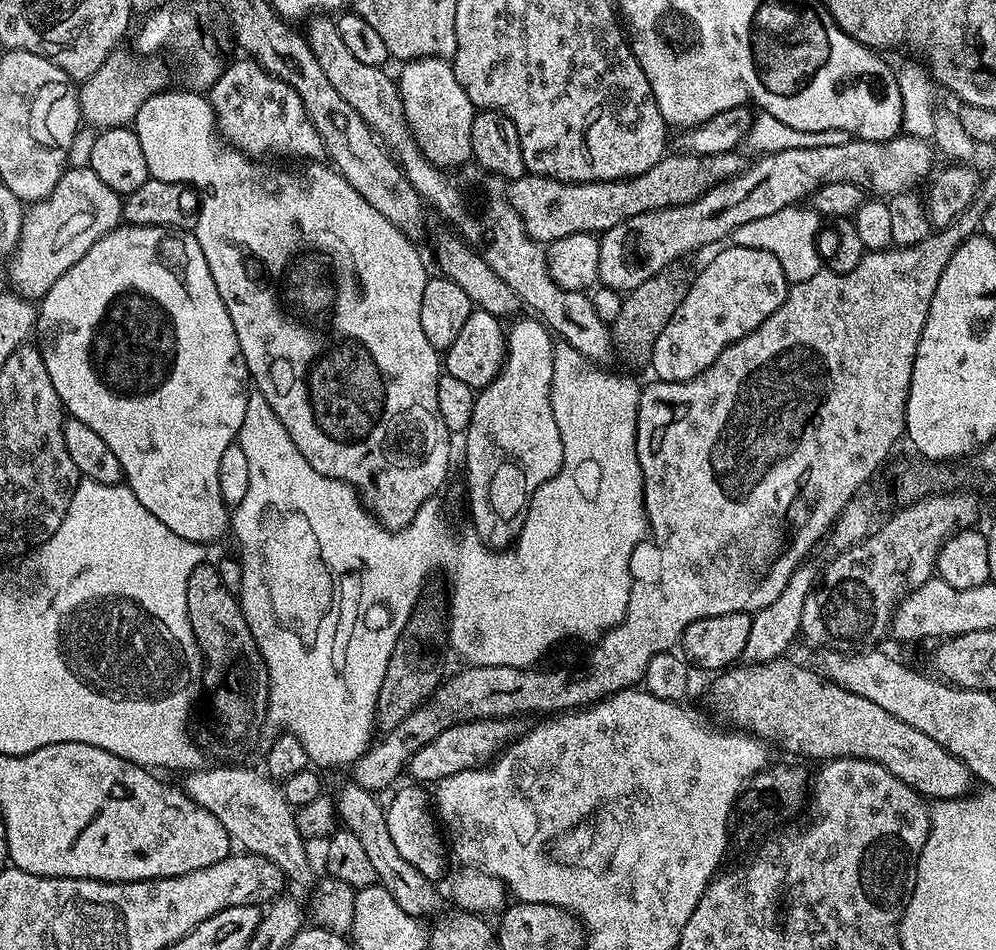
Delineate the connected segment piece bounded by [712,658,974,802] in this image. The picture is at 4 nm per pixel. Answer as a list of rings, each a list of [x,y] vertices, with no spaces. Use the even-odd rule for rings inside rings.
[[[788,658],[779,660],[771,660],[765,664],[749,664],[745,663],[744,668],[741,666],[733,666],[727,670],[721,671],[720,676],[712,684],[712,708],[724,720],[729,720],[729,725],[735,726],[740,730],[747,730],[751,735],[760,737],[765,742],[773,742],[777,740],[782,747],[788,752],[793,752],[796,756],[805,756],[808,760],[816,760],[815,762],[823,762],[825,760],[841,760],[844,756],[853,756],[855,760],[869,760],[875,764],[882,765],[886,770],[890,770],[890,774],[894,774],[894,778],[898,778],[902,782],[906,782],[906,786],[910,786],[913,790],[920,793],[921,796],[929,801],[937,800],[959,800],[961,796],[969,795],[971,784],[974,784],[974,777],[969,768],[958,758],[954,758],[954,754],[950,754],[950,750],[946,750],[942,746],[938,746],[938,742],[934,742],[934,738],[926,738],[926,734],[922,734],[922,730],[914,730],[914,726],[906,726],[906,722],[902,722],[902,718],[894,718],[894,714],[889,714],[887,710],[882,710],[882,706],[878,706],[875,702],[870,702],[870,698],[862,698],[862,694],[854,694],[850,690],[846,690],[841,684],[834,684],[831,680],[825,678],[819,671],[807,672],[804,668],[799,668],[796,664],[791,664]]]

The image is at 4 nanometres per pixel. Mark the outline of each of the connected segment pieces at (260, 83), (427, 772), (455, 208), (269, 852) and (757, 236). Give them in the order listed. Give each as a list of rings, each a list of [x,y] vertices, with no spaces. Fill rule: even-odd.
[[[244,58],[248,60],[236,60],[232,65],[225,67],[223,71],[221,71],[220,77],[215,80],[212,84],[210,91],[207,93],[208,101],[212,104],[213,110],[216,112],[216,127],[223,139],[227,141],[227,143],[231,144],[232,147],[238,149],[240,152],[246,153],[248,156],[253,158],[264,158],[269,154],[267,152],[281,152],[282,155],[288,156],[312,156],[308,158],[316,158],[321,155],[322,145],[320,143],[320,136],[314,130],[314,126],[310,122],[310,118],[306,114],[306,110],[302,106],[302,100],[298,98],[298,94],[293,90],[286,82],[282,82],[277,76],[272,76],[266,69],[261,66],[261,64],[256,63],[255,59],[252,58]]]
[[[515,719],[507,720],[465,720],[442,730],[426,746],[422,746],[413,753],[407,765],[407,771],[412,771],[411,779],[416,782],[432,780],[438,782],[450,774],[456,774],[467,768],[475,768],[491,761],[505,746],[512,743],[517,736],[521,735]]]
[[[320,14],[309,19],[307,24],[306,39],[310,50],[314,50],[314,58],[318,58],[318,66],[322,66],[322,74],[326,74],[330,86],[334,86],[334,90],[338,90],[338,94],[342,94],[342,98],[346,98],[346,102],[354,106],[357,114],[372,127],[420,199],[431,207],[433,204],[453,224],[451,227],[460,239],[480,253],[486,266],[490,266],[490,270],[494,270],[494,274],[514,290],[521,305],[525,309],[533,308],[537,312],[533,313],[563,343],[574,346],[574,350],[593,362],[604,362],[600,360],[613,355],[612,329],[598,318],[598,310],[594,310],[591,299],[583,292],[562,290],[562,286],[550,278],[545,245],[530,238],[518,210],[514,210],[508,200],[506,180],[496,173],[485,172],[475,162],[451,170],[431,164],[420,153],[416,136],[410,130],[397,81],[393,77],[391,80],[383,67],[375,68],[366,66],[366,62],[358,62],[358,58],[354,58],[342,43],[335,19]]]
[[[222,764],[220,768],[206,766],[193,769],[183,777],[182,790],[196,804],[214,814],[222,823],[225,833],[244,847],[241,849],[274,862],[287,879],[286,886],[291,895],[307,897],[315,891],[318,876],[310,864],[307,843],[297,828],[294,810],[284,800],[284,793],[275,781],[265,773],[238,765]]]
[[[808,206],[783,208],[767,218],[757,218],[755,222],[746,222],[732,231],[730,240],[735,247],[750,250],[766,250],[766,254],[774,254],[782,266],[782,274],[786,274],[789,285],[806,282],[806,278],[814,278],[822,267],[820,252],[816,249],[816,235],[820,232],[822,217],[819,212]]]

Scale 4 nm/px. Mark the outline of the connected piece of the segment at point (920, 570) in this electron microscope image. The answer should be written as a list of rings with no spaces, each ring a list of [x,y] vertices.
[[[953,490],[937,492],[924,496],[900,506],[900,509],[885,522],[868,533],[865,540],[845,552],[833,555],[828,569],[823,569],[814,590],[806,598],[806,606],[802,606],[802,622],[800,636],[808,644],[819,650],[833,652],[862,652],[871,649],[885,635],[889,635],[892,617],[896,614],[896,605],[909,590],[916,588],[926,580],[933,579],[936,567],[936,555],[940,547],[956,532],[968,530],[980,516],[980,500],[969,490]]]

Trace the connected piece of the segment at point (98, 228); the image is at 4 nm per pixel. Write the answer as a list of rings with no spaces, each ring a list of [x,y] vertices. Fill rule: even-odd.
[[[69,167],[44,200],[37,200],[25,211],[20,240],[10,257],[6,275],[25,300],[39,301],[110,230],[119,228],[124,215],[121,193],[110,190],[92,168]]]

